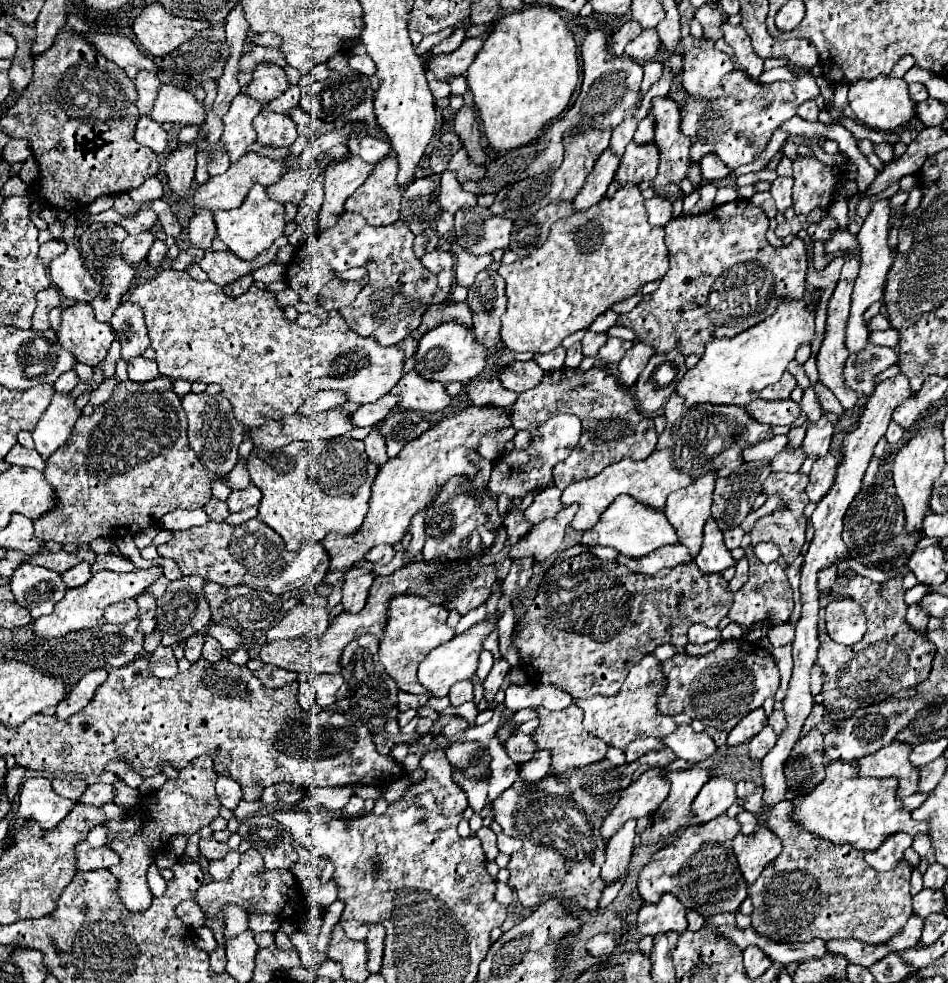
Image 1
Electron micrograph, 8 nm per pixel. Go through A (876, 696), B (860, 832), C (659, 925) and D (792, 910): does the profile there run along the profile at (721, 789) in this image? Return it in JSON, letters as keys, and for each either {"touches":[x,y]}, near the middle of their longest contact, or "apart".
{"A":"apart","B":"apart","C":"apart","D":{"touches":[735,790]}}

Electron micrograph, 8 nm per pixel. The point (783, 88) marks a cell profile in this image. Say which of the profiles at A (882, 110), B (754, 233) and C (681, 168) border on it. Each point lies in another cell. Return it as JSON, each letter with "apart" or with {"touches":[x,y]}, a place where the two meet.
{"A":"apart","B":"apart","C":{"touches":[686,134]}}

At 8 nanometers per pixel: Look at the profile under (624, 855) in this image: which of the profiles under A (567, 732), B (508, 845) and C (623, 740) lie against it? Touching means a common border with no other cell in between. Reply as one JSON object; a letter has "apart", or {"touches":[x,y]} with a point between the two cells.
{"A":"apart","B":"apart","C":"apart"}

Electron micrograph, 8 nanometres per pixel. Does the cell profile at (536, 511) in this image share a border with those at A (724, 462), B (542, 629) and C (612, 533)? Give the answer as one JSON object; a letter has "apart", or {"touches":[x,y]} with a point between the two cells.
{"A":{"touches":[560,498]},"B":"apart","C":"apart"}

